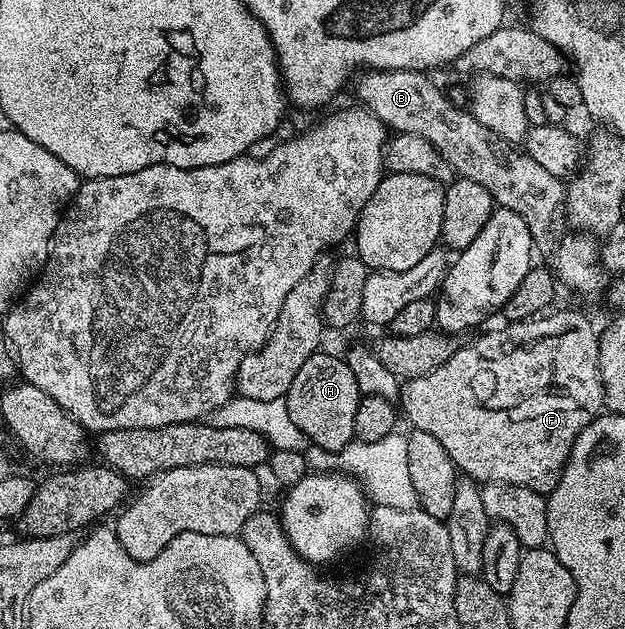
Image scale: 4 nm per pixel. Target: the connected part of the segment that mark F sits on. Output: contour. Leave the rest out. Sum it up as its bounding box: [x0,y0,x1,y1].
[399,310,606,496]

